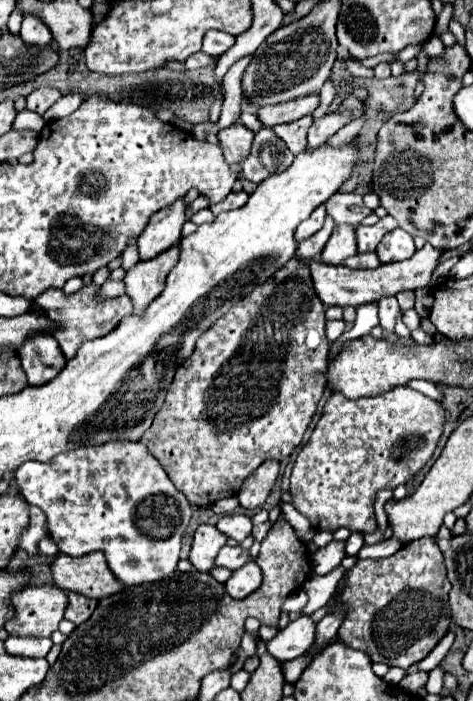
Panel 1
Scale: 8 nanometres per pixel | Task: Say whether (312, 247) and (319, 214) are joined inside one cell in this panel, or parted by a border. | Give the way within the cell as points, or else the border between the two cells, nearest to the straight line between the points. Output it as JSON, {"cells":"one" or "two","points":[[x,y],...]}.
{"cells":"two","points":[[299,243],[302,242],[302,240],[307,240],[308,238],[310,238],[310,236],[316,234],[316,232],[319,232],[324,227],[325,224]]}

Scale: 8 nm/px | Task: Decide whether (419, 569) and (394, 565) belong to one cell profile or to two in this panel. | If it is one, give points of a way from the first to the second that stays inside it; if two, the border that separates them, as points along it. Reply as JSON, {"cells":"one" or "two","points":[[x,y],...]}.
{"cells":"one","points":[[407,563]]}

